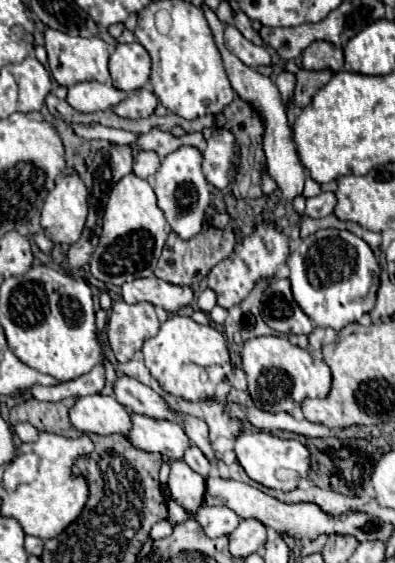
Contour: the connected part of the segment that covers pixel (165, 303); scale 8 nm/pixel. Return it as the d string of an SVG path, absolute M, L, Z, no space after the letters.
M155 276L139 278L121 286L121 296L129 304L137 302L151 302L165 312L177 312L185 308L193 300L193 288L189 286L175 286Z

